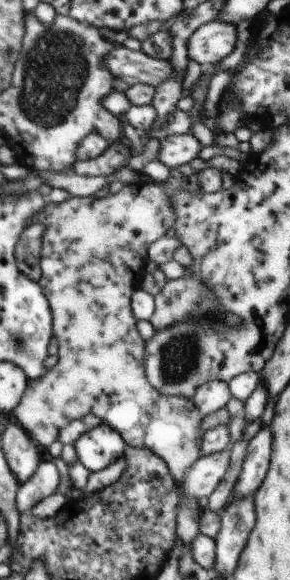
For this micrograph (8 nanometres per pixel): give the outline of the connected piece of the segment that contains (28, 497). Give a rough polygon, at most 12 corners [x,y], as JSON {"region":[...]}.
{"region":[[43,462],[23,484],[18,509],[27,514],[56,495],[61,473],[55,463]]}

